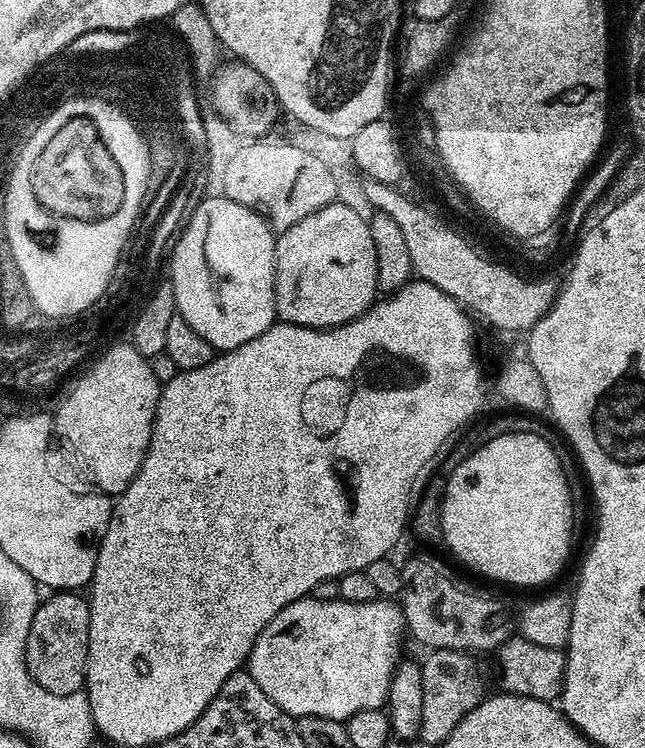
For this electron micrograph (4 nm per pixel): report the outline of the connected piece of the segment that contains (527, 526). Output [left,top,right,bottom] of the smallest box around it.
[440,431,574,584]

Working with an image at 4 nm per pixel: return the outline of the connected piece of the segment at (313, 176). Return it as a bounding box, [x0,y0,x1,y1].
[225,138,336,233]

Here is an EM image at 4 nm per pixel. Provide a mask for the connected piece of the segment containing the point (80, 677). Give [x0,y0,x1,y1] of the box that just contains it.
[26,590,88,694]

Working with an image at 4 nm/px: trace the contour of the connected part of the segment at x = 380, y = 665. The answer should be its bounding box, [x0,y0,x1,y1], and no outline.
[246,598,406,720]

